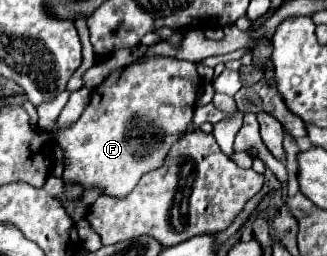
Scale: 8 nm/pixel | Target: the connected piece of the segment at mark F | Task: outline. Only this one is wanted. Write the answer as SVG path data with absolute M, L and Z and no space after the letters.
M152 57L144 63L114 71L92 91L88 107L70 127L62 129L56 124L69 99L68 90L50 103L40 105L40 129L56 135L64 151L64 185L80 185L82 191L98 189L100 195L118 199L126 197L142 175L162 167L170 147L186 133L200 83L202 79L194 63L172 57Z

